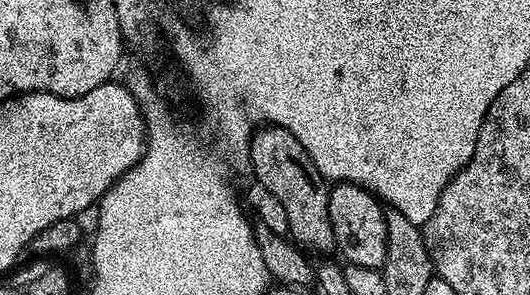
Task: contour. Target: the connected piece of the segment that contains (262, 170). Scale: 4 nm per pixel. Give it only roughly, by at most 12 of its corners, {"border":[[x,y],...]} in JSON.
{"border":[[287,129],[247,144],[260,190],[287,209],[288,238],[335,247],[330,188]]}

